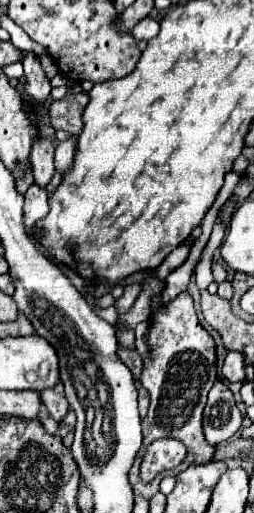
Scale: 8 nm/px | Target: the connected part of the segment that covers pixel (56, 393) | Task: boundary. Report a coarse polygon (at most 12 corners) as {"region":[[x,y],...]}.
{"region":[[64,386],[40,392],[50,416],[60,422],[68,412]]}

